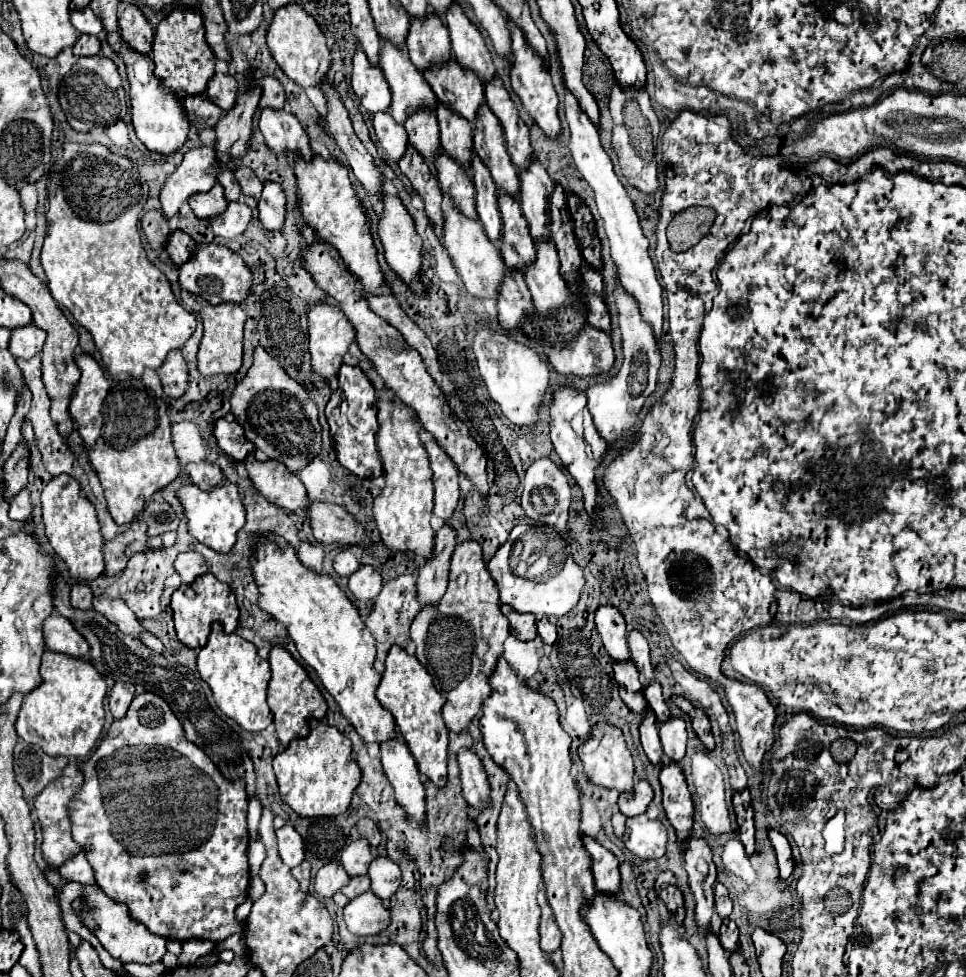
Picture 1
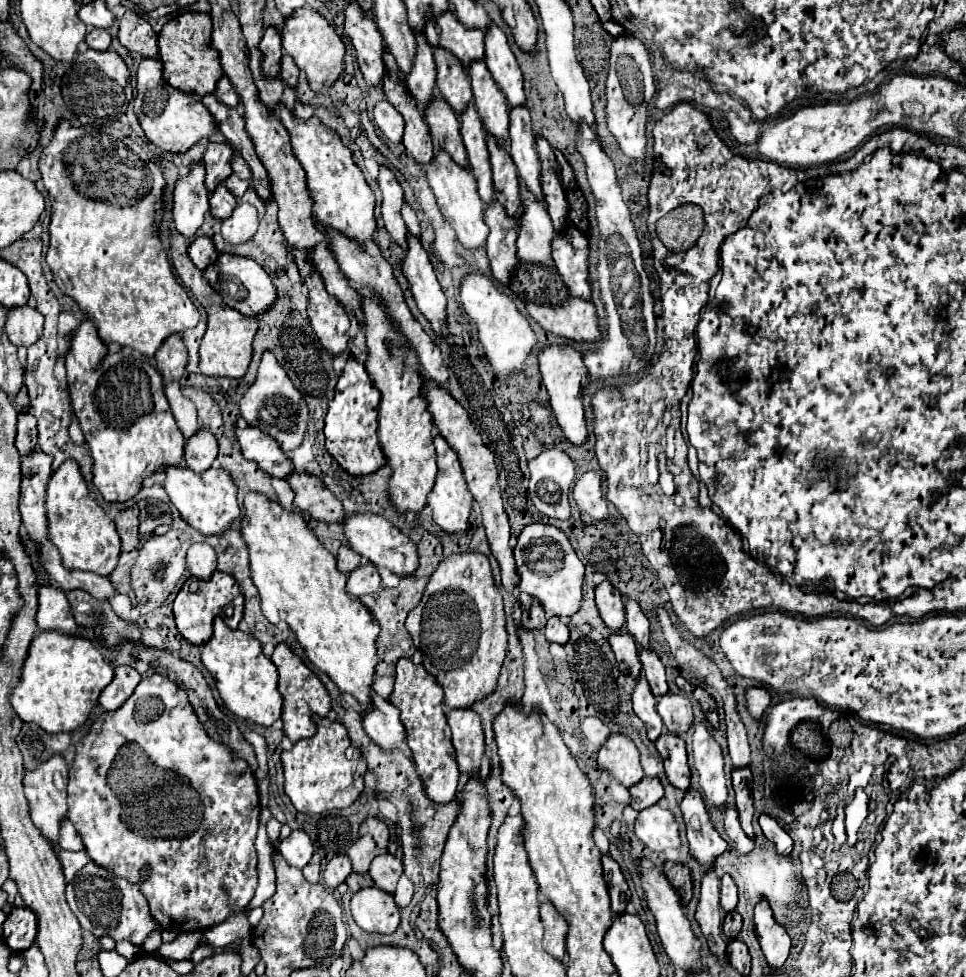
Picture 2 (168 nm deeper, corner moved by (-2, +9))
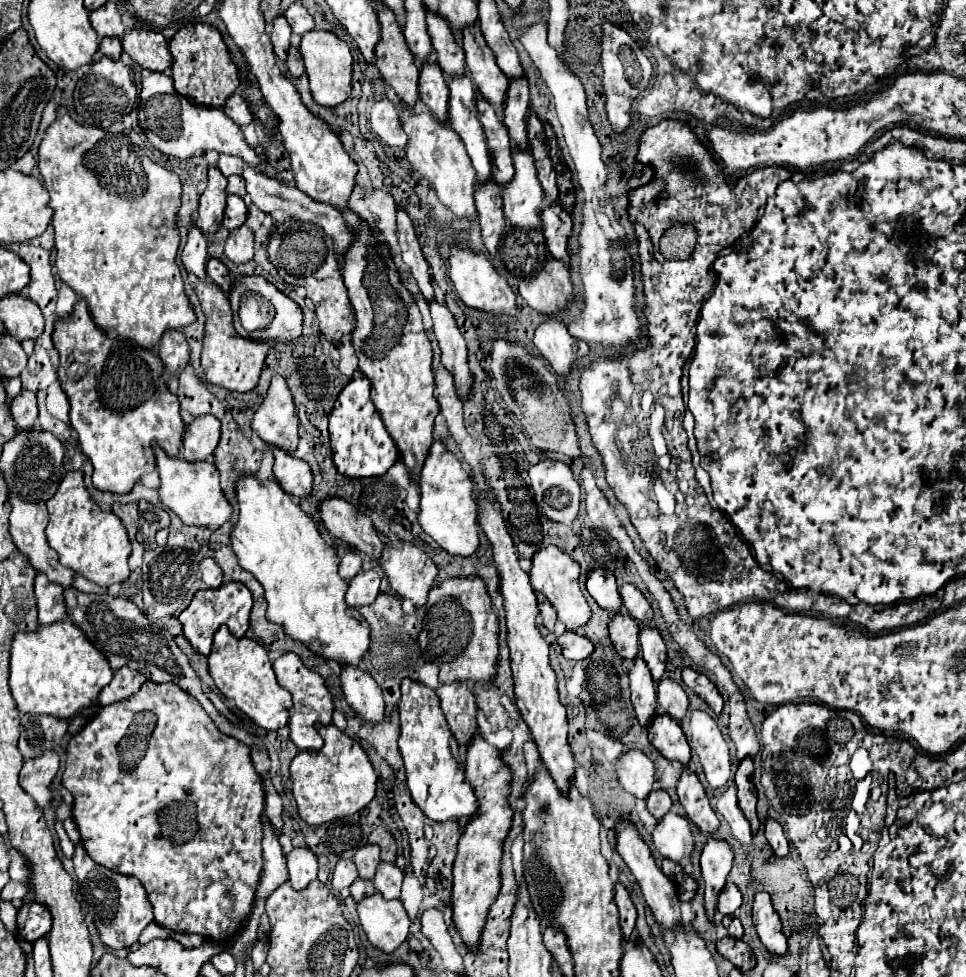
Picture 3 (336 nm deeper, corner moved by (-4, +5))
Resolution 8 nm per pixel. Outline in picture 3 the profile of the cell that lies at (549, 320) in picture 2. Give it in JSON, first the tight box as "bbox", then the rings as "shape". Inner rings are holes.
{"bbox":[518,258,572,314],"shape":[[[550,258],[538,274],[520,280],[518,292],[530,308],[544,314],[554,314],[554,310],[564,308],[572,296],[568,266]]]}

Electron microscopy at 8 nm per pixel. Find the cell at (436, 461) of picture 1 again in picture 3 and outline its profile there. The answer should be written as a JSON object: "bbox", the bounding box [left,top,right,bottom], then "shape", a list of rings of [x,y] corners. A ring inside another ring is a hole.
{"bbox":[418,442,478,556],"shape":[[[434,442],[430,454],[420,470],[420,514],[418,522],[422,530],[432,536],[442,550],[454,556],[472,556],[478,546],[478,500],[474,494],[474,482],[470,480],[464,464],[442,444]]]}

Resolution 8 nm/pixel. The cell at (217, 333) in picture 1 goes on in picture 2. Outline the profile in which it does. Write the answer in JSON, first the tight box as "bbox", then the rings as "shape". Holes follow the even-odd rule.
{"bbox":[170,230,258,378],"shape":[[[170,230],[170,258],[172,258],[172,264],[178,272],[178,276],[182,278],[184,286],[190,288],[190,292],[198,298],[198,302],[206,308],[208,312],[208,328],[206,328],[206,334],[202,338],[202,344],[200,344],[200,372],[206,374],[206,376],[228,376],[228,378],[242,378],[246,374],[246,368],[250,364],[250,358],[252,358],[252,338],[258,330],[258,320],[256,318],[246,318],[242,316],[240,312],[228,308],[220,294],[216,294],[210,284],[202,278],[202,272],[196,268],[192,263],[192,260],[188,258],[188,252],[186,252],[186,238],[176,232],[176,230]]]}

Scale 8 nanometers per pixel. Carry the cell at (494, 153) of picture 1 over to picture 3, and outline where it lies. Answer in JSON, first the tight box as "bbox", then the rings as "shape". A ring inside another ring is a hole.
{"bbox":[462,22,508,104],"shape":[[[478,22],[462,28],[462,48],[466,52],[466,68],[478,90],[490,104],[504,104],[508,76],[498,68],[494,52],[488,48]]]}

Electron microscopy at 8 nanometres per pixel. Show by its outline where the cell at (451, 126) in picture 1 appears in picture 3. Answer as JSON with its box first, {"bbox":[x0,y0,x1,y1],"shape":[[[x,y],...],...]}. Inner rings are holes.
{"bbox":[426,12,466,76],"shape":[[[426,12],[428,34],[432,40],[432,48],[436,50],[436,62],[448,76],[462,76],[466,72],[464,50],[458,44],[450,24],[440,18],[436,12]]]}

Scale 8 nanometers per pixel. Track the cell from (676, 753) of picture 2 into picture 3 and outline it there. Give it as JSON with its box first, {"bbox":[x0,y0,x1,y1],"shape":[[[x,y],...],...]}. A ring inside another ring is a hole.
{"bbox":[648,714,690,766],"shape":[[[656,714],[656,720],[652,722],[652,728],[648,730],[650,742],[670,760],[678,760],[682,766],[690,760],[690,746],[686,742],[686,736],[676,720],[664,714]]]}

